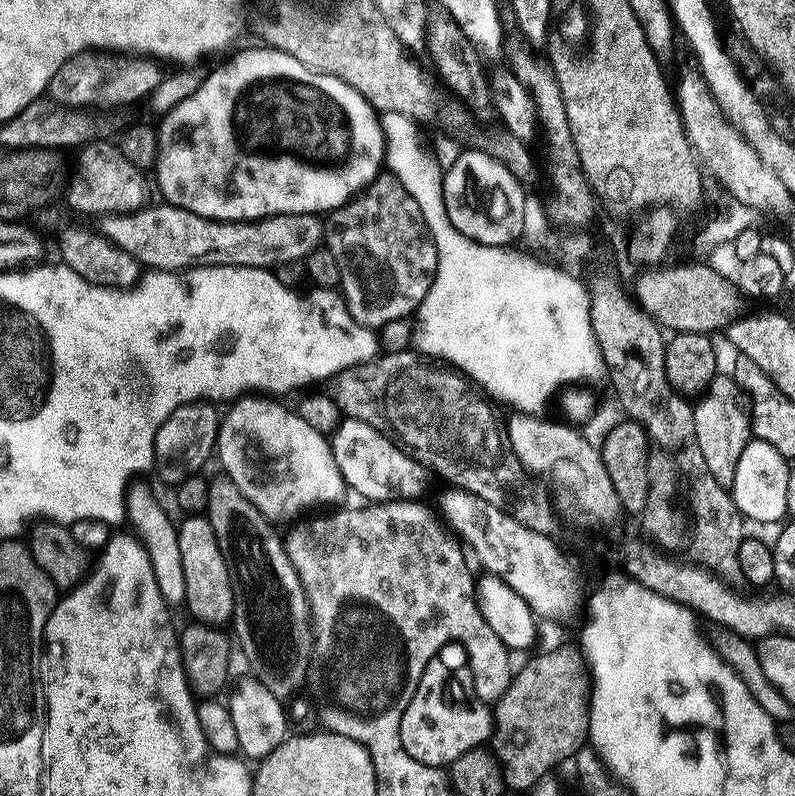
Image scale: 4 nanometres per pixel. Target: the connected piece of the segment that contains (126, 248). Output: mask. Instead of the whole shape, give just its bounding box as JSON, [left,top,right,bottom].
[102,202,326,270]

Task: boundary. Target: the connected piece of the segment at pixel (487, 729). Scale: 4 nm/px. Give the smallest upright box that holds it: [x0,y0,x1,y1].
[400,658,494,769]

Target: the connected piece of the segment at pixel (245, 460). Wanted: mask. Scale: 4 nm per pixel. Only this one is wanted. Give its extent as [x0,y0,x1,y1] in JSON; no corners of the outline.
[216,398,346,522]

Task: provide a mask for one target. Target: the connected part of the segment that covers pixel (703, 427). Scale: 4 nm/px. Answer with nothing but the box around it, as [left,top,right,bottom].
[692,374,752,486]

